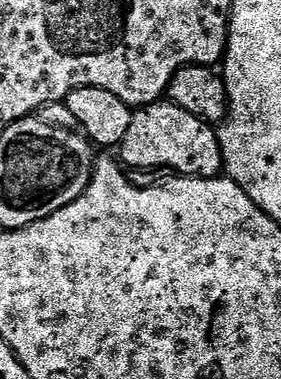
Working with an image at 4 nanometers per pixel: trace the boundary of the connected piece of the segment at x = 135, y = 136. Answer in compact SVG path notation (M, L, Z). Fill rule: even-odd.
M171 102L148 104L133 111L126 138L118 146L118 156L129 169L173 168L173 173L182 176L205 178L216 178L224 172L217 129Z

